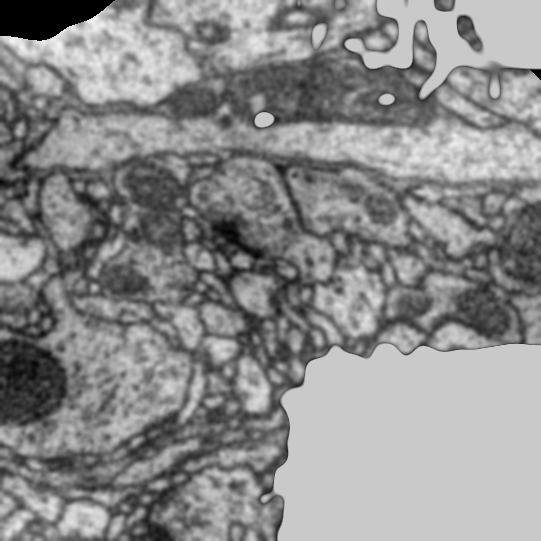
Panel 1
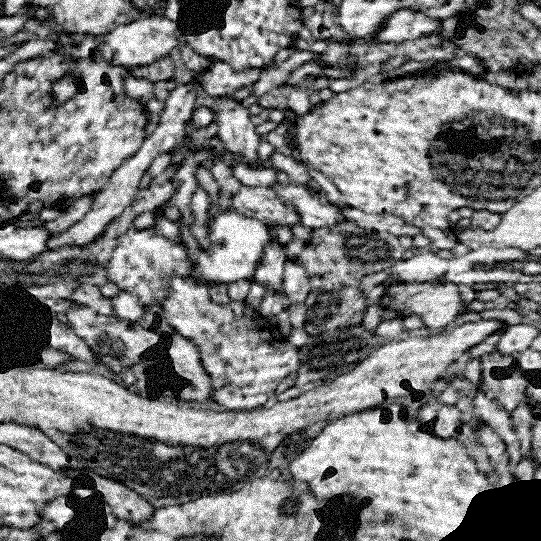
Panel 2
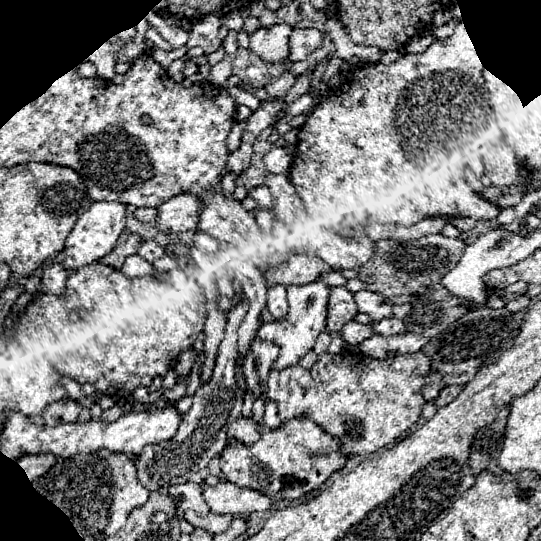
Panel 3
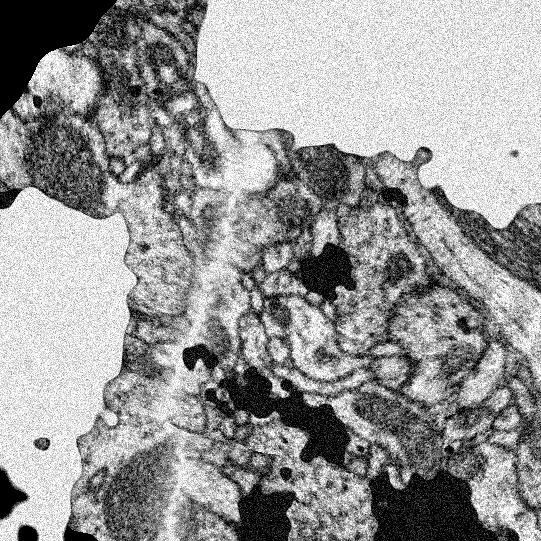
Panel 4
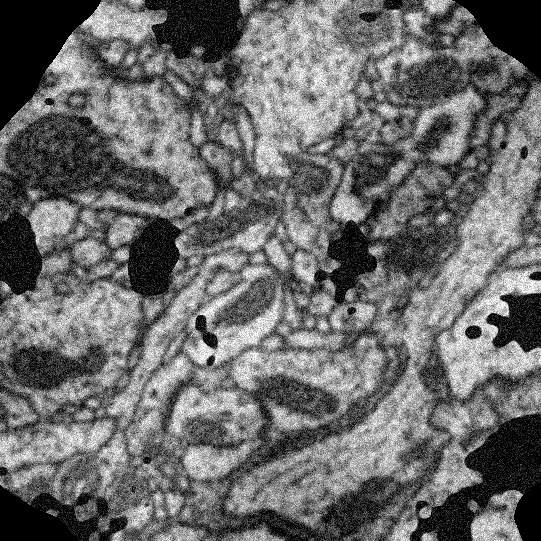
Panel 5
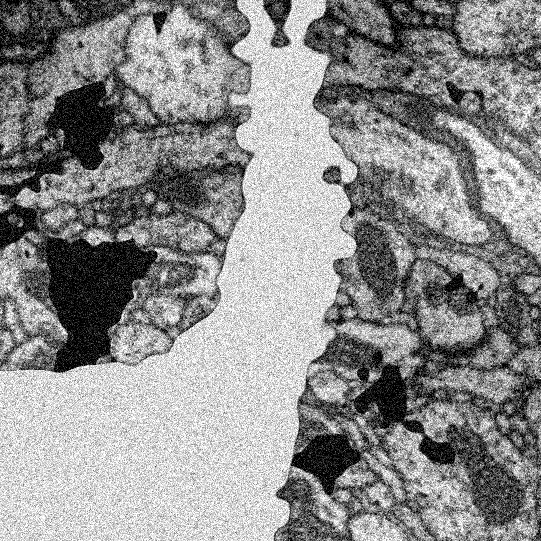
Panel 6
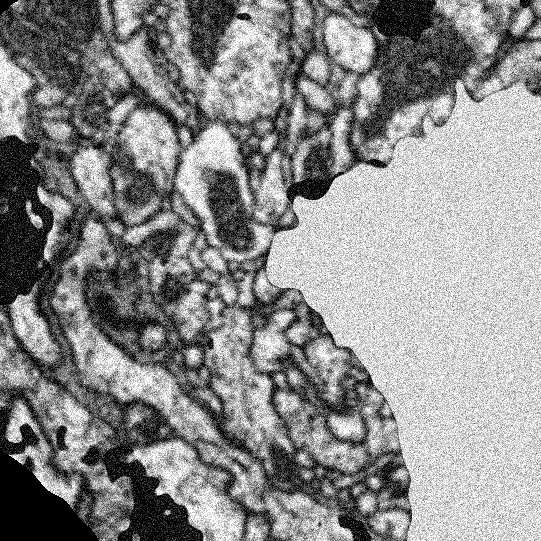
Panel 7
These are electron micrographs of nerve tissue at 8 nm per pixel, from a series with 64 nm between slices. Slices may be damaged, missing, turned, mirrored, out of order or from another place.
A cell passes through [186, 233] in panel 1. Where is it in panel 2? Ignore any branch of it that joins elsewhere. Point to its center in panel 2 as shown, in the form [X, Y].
[296, 314]

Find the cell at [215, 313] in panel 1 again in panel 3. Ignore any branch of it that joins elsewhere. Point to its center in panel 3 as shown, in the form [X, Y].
[301, 268]

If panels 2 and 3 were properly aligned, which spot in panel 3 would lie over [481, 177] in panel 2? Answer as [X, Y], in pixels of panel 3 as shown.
[448, 141]

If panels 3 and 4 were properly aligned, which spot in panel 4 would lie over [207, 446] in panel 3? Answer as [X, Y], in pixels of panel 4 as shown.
[414, 418]

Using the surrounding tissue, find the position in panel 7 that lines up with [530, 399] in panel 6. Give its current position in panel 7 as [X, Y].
[127, 43]

